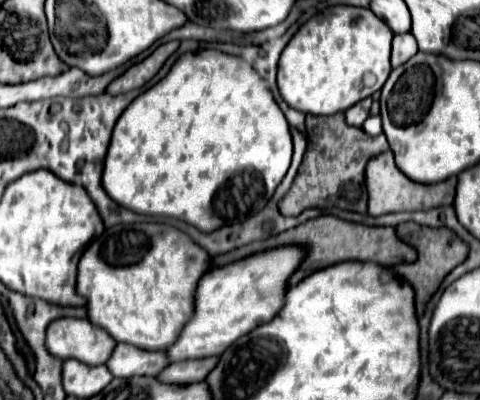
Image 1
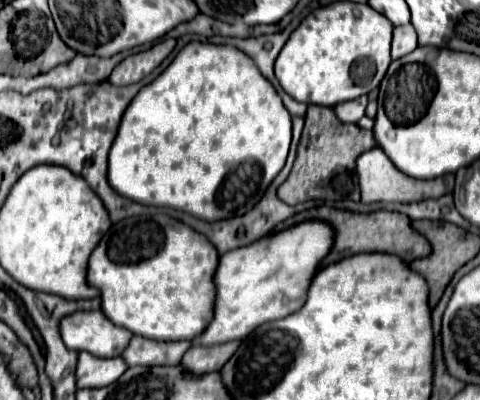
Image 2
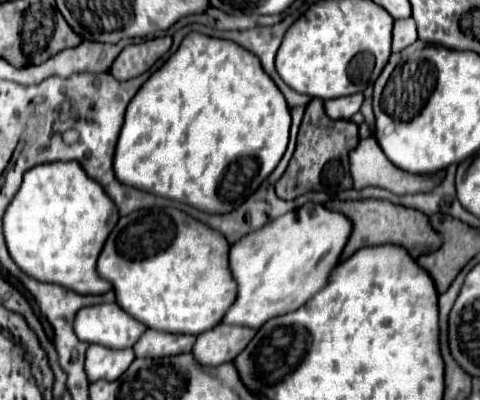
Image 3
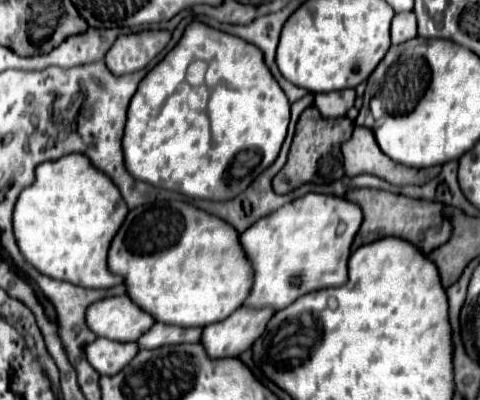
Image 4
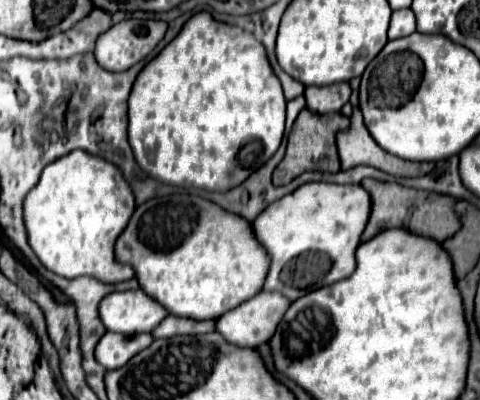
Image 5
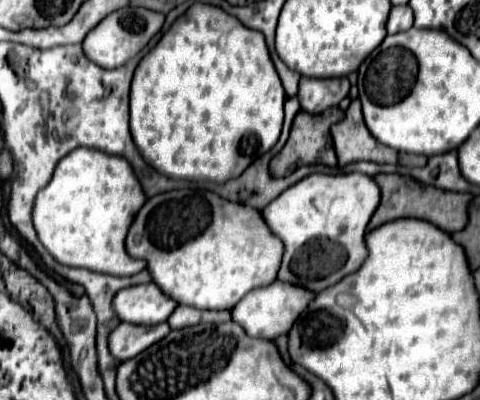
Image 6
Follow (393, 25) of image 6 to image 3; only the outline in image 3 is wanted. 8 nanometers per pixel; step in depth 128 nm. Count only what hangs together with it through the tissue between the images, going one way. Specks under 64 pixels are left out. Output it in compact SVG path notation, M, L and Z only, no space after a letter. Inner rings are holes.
M404 18L404 20L394 22L392 52L402 52L404 48L414 44L416 40L418 40L418 34L416 34L416 24L412 18Z

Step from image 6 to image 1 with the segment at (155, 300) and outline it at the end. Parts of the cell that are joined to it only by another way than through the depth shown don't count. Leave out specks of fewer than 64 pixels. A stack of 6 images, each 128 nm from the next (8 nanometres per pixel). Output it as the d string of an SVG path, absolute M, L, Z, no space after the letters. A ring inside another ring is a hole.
M58 318L46 330L46 350L60 360L80 360L100 366L112 354L112 340L106 332L96 332L86 318Z

